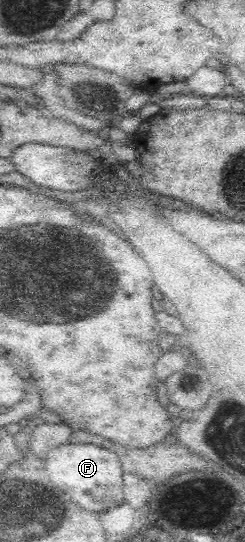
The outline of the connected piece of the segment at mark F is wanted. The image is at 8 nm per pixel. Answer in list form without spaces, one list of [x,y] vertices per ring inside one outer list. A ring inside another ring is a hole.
[[[62,444],[52,448],[46,458],[46,474],[56,480],[60,488],[82,508],[90,512],[102,512],[112,504],[122,504],[122,466],[114,452],[98,448],[94,444]]]

